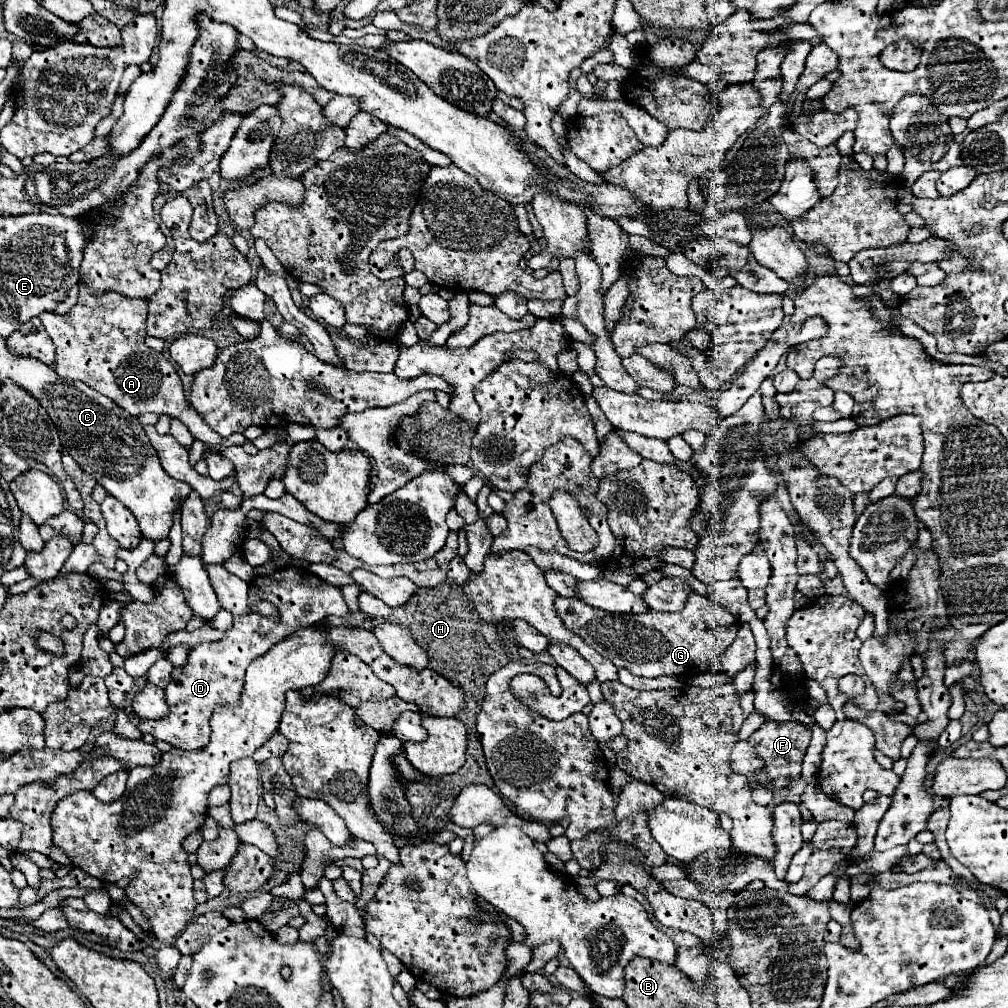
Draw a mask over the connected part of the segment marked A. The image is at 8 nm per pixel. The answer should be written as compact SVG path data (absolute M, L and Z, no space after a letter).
M80 284L78 302L66 314L40 314L40 320L56 346L56 374L66 380L84 382L86 386L108 396L132 416L140 416L146 412L176 416L190 428L196 440L202 440L212 448L222 450L228 446L242 446L246 442L242 434L232 434L232 438L228 440L218 438L218 434L214 434L214 430L210 430L210 426L206 426L206 422L190 408L174 366L162 356L162 352L150 350L144 344L146 314L146 300L126 298L116 292L90 296L86 286Z

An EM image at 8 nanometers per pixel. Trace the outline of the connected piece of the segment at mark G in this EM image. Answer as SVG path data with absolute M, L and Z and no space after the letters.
M692 592L688 596L688 602L682 612L644 612L644 614L610 614L602 612L598 608L588 606L586 602L578 598L562 598L558 596L554 600L554 608L558 608L558 616L562 618L564 626L578 634L588 646L592 646L598 654L602 654L606 660L610 660L618 668L626 668L628 672L644 678L658 678L658 676L696 676L702 674L702 668L710 668L710 662L716 662L724 650L734 642L738 620L736 616L730 616L730 612L714 602L710 602L706 596L700 596Z

